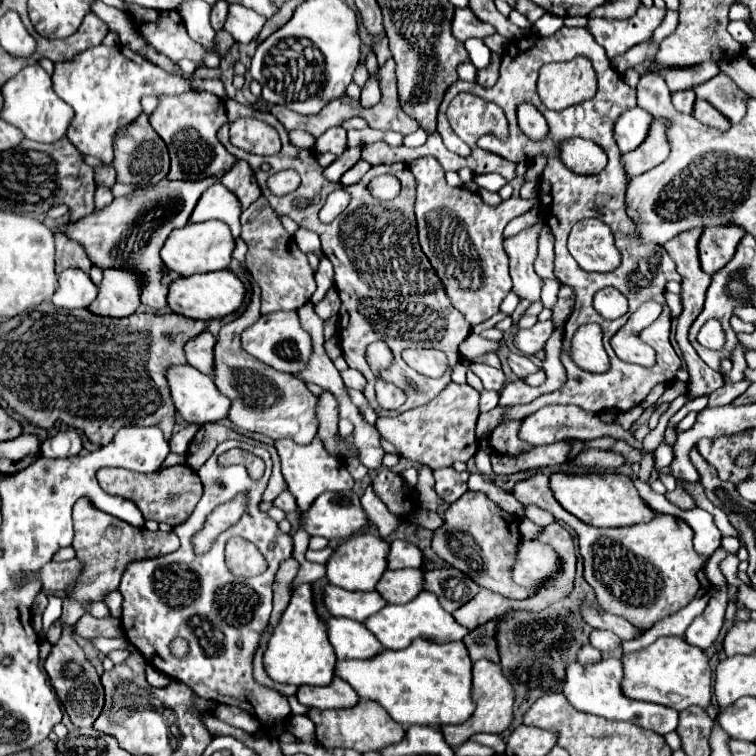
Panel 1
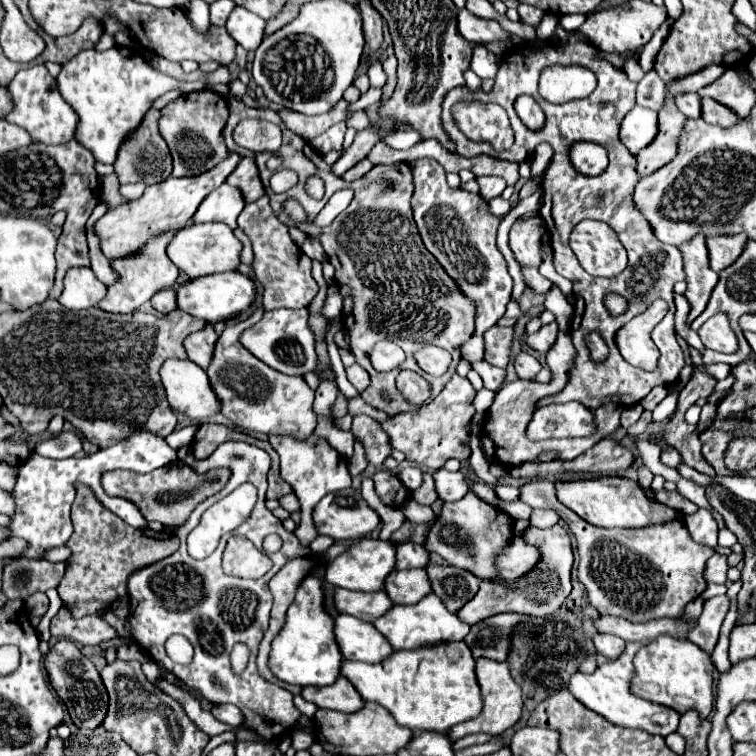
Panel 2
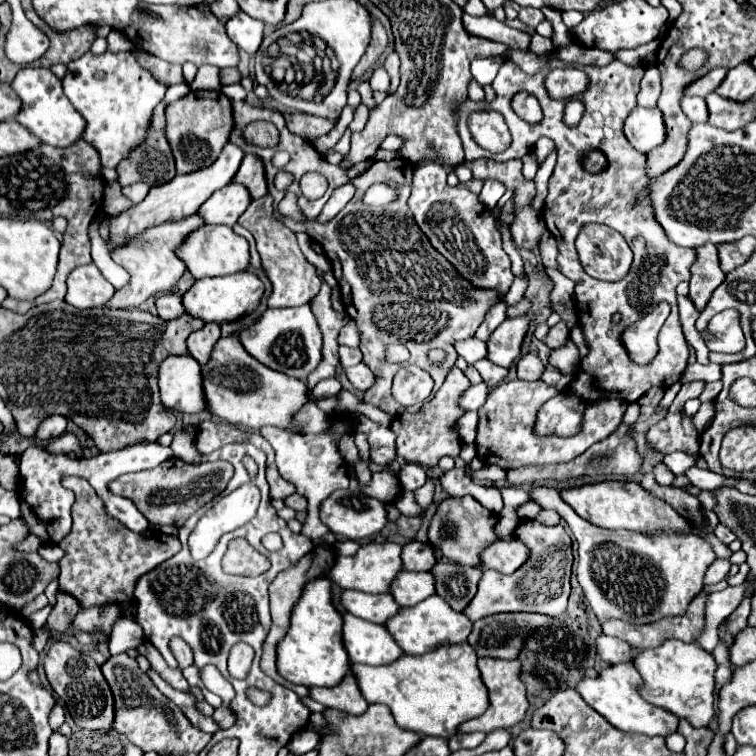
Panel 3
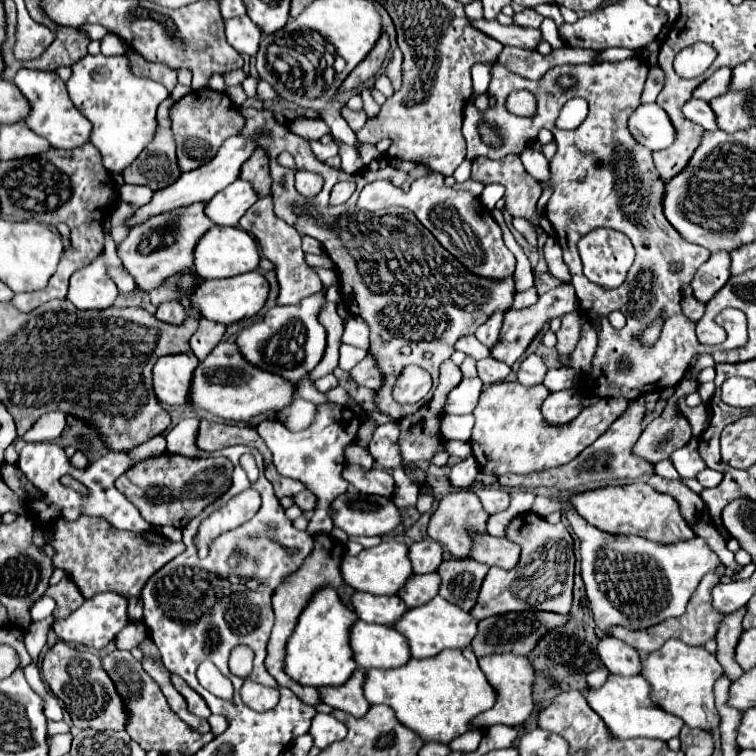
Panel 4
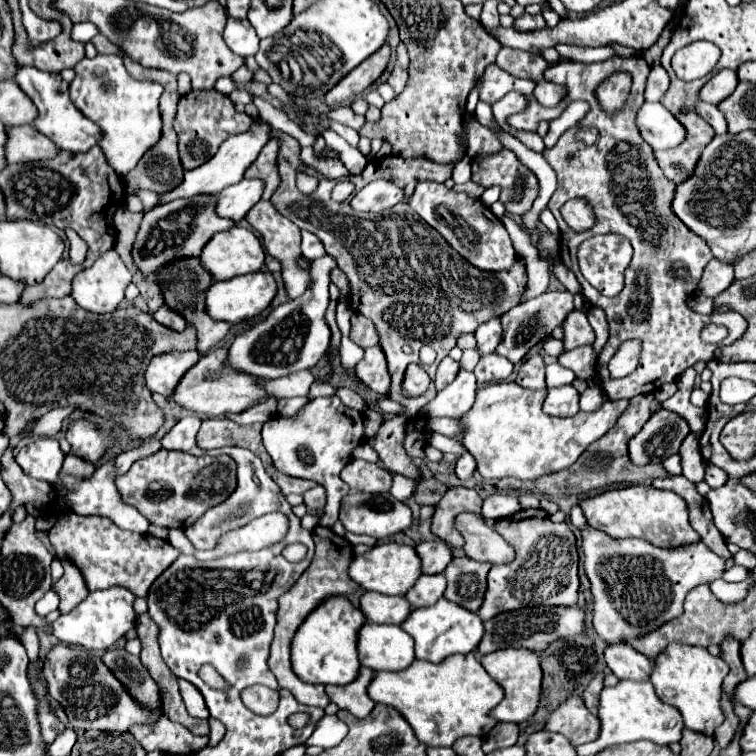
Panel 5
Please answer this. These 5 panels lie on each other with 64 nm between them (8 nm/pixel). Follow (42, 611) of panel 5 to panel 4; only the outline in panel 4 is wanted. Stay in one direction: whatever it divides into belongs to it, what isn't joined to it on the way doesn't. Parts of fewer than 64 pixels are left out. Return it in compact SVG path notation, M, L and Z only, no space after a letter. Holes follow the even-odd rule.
M42 596L34 606L32 606L32 620L38 622L38 620L44 620L46 616L52 614L56 602L50 598L50 596Z

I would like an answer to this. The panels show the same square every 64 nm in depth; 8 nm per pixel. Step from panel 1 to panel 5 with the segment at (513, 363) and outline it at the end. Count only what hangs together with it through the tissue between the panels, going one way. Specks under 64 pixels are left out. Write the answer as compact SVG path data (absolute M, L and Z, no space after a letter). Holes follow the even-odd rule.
M532 354L520 368L516 382L528 390L542 390L546 387L545 363L540 354Z

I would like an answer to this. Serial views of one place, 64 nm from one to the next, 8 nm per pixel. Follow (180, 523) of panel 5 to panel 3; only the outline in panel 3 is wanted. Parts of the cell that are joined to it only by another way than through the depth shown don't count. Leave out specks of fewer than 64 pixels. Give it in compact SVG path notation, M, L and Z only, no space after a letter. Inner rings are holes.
M168 458L156 468L122 474L110 484L110 490L132 500L150 524L158 526L170 524L180 528L196 510L200 510L206 502L224 492L224 488L232 478L232 472L234 472L232 464L224 460L188 464L180 458Z

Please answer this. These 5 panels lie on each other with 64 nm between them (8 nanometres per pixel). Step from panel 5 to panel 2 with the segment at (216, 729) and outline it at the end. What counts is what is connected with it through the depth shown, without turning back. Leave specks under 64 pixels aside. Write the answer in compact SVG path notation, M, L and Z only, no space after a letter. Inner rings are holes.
M218 704L218 706L212 708L212 714L214 714L216 720L220 720L220 722L224 722L228 726L234 726L234 728L244 724L242 712L236 706L232 706L232 704Z

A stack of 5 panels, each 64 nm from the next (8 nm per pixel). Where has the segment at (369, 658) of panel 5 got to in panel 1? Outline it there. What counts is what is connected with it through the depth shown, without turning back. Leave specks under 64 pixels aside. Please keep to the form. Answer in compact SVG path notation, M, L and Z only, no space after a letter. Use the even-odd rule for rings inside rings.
M330 618L328 636L338 660L344 658L368 660L384 650L378 638L362 622L350 618Z

